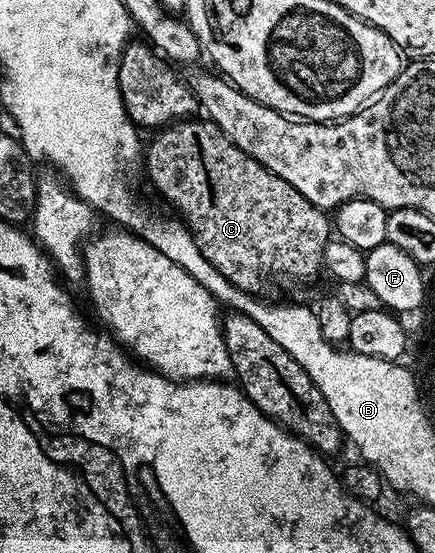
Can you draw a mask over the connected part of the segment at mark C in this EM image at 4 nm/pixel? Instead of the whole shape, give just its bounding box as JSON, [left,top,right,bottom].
[146,120,330,292]

